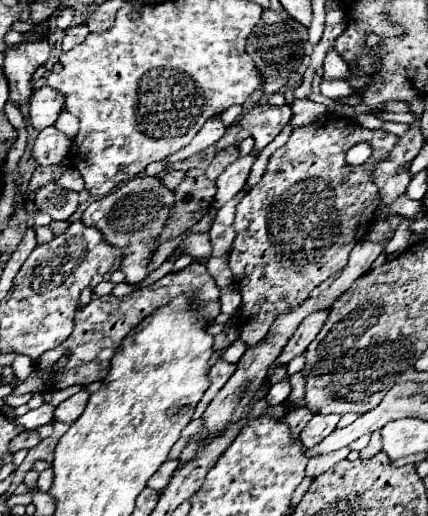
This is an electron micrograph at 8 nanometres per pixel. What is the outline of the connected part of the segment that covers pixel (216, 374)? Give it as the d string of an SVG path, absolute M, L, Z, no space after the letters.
M218 358L216 364L212 366L210 370L210 388L206 390L206 394L202 396L202 400L198 402L196 406L196 412L194 412L194 418L200 418L206 410L206 404L210 404L210 400L216 396L216 392L222 388L222 384L234 374L234 364L226 362L224 358Z

